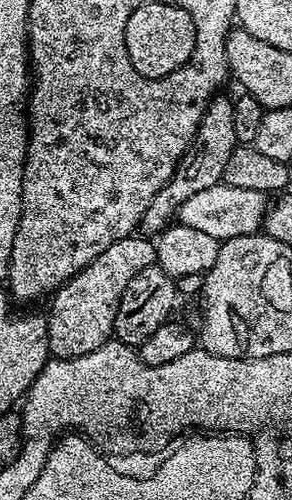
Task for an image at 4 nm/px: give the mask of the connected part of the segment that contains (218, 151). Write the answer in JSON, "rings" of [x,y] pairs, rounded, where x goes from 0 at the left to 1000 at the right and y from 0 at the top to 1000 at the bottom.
{"rings":[[[723,196],[705,208],[705,224],[685,242],[685,250],[664,268],[664,282],[651,296],[623,310],[623,320],[603,330],[589,354],[521,394],[521,410],[493,418],[493,434],[479,456],[483,468],[500,474],[538,474],[599,444],[616,410],[644,402],[668,386],[688,386],[695,378],[726,378],[726,370],[760,364],[760,348],[781,314],[795,314],[795,298],[818,294],[818,282],[808,274],[808,256],[795,250],[798,204],[781,196]]]}

